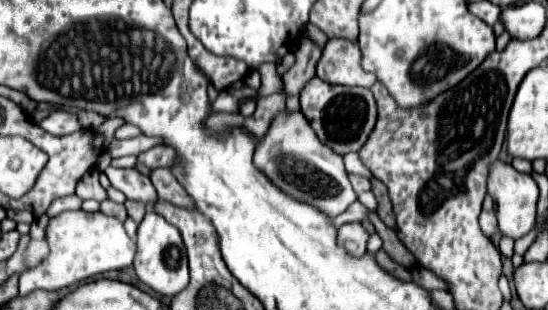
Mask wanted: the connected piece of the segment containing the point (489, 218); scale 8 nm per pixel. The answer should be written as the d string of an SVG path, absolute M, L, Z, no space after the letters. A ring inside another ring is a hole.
M482 212L482 214L480 214L480 228L482 228L482 232L484 232L488 238L492 238L492 236L498 232L498 224L496 224L494 212Z

